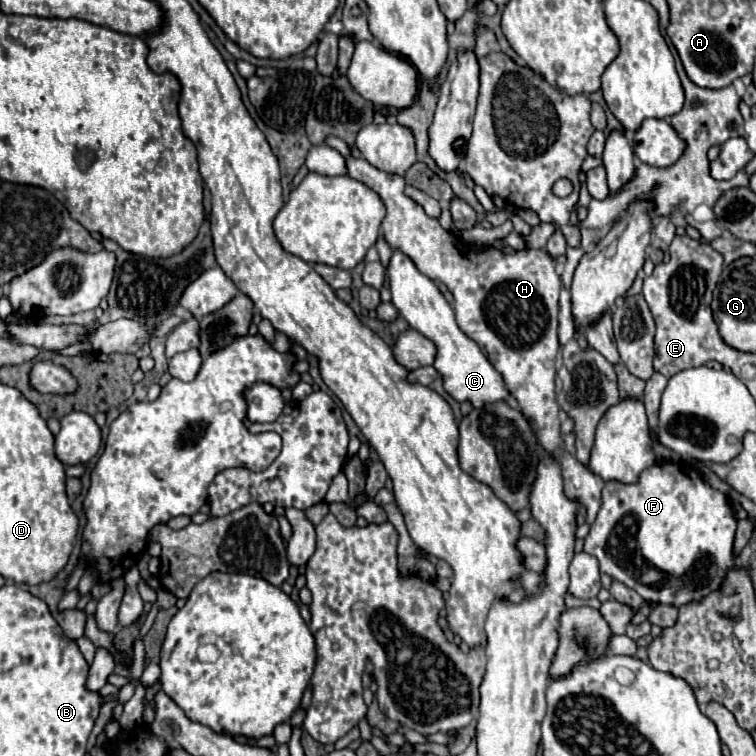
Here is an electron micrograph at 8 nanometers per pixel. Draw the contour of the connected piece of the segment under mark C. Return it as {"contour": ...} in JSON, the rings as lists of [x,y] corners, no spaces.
{"contour":[[[393,252],[387,272],[389,272],[389,288],[393,294],[391,300],[393,306],[399,310],[399,314],[407,320],[407,324],[413,330],[421,332],[437,348],[433,368],[441,374],[445,392],[453,396],[459,404],[469,402],[473,408],[483,408],[485,404],[493,404],[493,402],[507,402],[509,390],[505,386],[503,376],[487,360],[481,348],[457,326],[451,304],[443,298],[443,294],[433,284],[433,280],[421,274],[415,268],[415,264],[401,252]]]}

